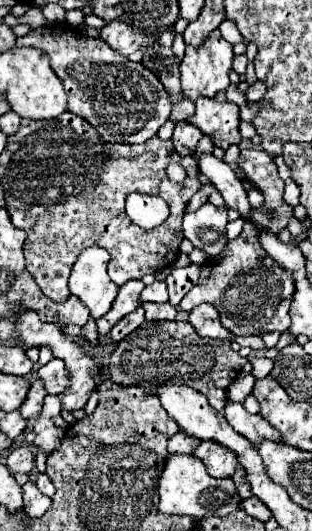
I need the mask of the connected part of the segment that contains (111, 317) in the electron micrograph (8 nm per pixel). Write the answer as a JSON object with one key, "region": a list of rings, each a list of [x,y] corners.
{"region":[[[132,279],[132,281],[126,281],[120,291],[118,291],[118,297],[116,301],[112,303],[112,309],[100,317],[96,323],[98,323],[98,331],[100,335],[106,335],[110,333],[110,329],[124,317],[128,315],[130,311],[134,311],[138,305],[140,305],[140,293],[144,289],[144,283],[140,279]]]}

